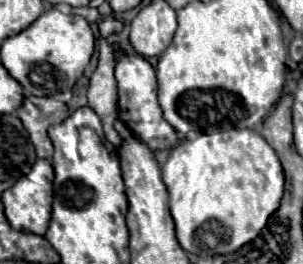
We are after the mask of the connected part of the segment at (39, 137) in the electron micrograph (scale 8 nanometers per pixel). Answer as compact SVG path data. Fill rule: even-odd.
M27 97L21 105L19 119L23 121L31 143L35 145L35 153L41 159L51 159L53 145L47 135L49 125L57 123L61 119L59 115L61 105L53 97Z

